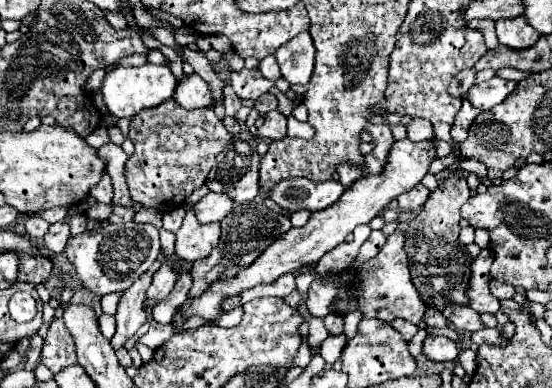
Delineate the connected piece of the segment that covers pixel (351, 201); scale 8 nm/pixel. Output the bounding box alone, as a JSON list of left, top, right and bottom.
[176,140,436,322]

